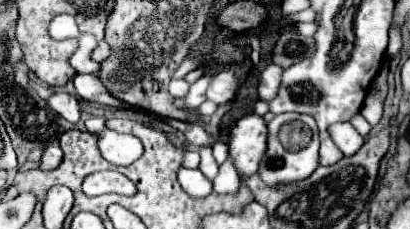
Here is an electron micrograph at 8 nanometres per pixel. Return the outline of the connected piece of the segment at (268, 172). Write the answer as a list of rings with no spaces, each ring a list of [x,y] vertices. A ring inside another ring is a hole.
[[[284,113],[274,117],[268,123],[270,135],[268,135],[268,153],[260,165],[260,175],[268,185],[278,185],[278,183],[290,183],[290,181],[300,181],[310,177],[320,161],[318,161],[318,149],[320,149],[320,141],[318,141],[318,131],[316,131],[316,123],[312,117],[308,115],[298,115],[298,113]],[[290,121],[302,121],[312,129],[312,141],[308,143],[308,147],[300,149],[300,151],[286,151],[278,139],[278,131],[284,123]]]

